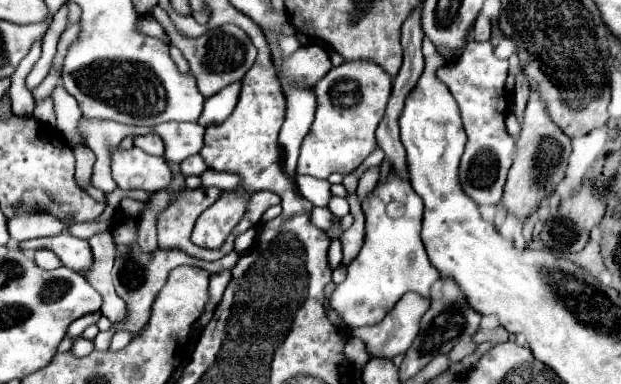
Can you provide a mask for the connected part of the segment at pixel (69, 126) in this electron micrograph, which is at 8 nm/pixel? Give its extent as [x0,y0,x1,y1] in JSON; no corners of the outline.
[53,84,83,144]

